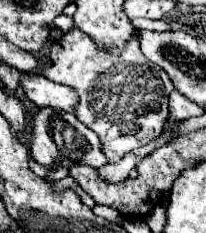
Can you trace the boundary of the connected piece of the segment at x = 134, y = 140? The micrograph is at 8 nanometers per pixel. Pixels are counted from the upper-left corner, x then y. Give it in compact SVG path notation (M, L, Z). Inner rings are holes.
M71 29L51 43L51 67L47 67L43 75L79 93L75 117L101 137L109 163L117 163L127 151L147 145L167 127L167 97L175 87L159 65L147 61L135 35L127 41L121 55L113 55L103 51L87 33Z

